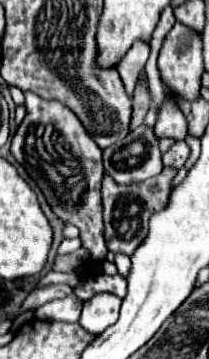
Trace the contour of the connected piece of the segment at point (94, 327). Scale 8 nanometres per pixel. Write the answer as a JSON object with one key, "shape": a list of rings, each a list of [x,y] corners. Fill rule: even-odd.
{"shape":[[[110,293],[94,295],[90,301],[84,303],[84,309],[78,321],[80,327],[92,335],[100,335],[104,329],[116,323],[120,303],[122,301]]]}

